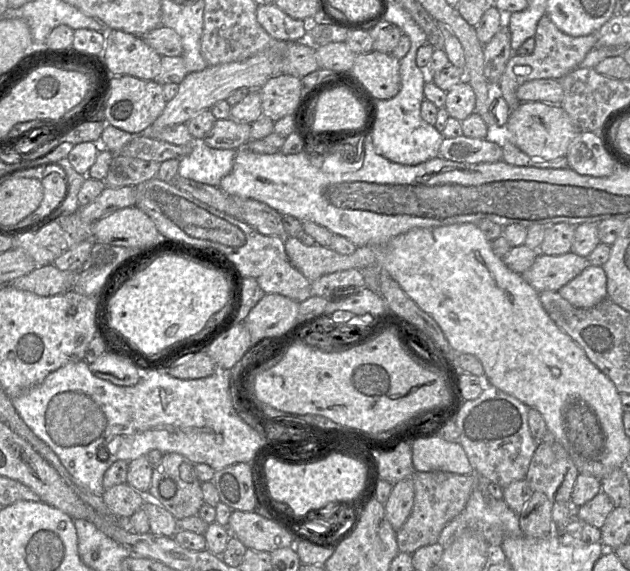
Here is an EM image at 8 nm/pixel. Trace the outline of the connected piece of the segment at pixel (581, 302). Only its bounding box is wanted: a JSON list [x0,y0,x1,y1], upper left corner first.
[558,265,608,308]

